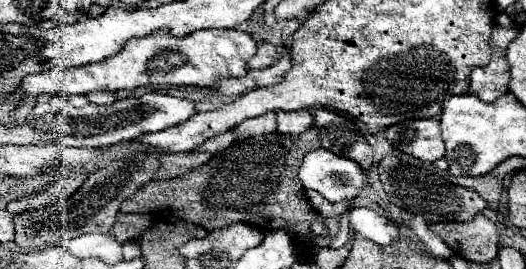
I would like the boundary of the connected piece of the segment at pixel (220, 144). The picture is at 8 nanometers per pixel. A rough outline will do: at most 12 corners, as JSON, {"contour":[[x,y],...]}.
{"contour":[[232,131],[204,141],[192,153],[226,149],[236,137]]}

